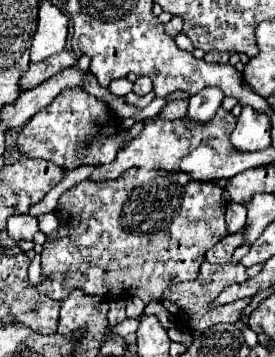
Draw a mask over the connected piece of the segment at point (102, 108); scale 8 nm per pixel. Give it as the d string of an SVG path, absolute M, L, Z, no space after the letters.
M64 89L54 101L38 111L20 131L16 145L28 157L40 157L56 163L62 169L76 169L82 165L100 167L112 163L116 153L124 147L124 135L130 131L120 127L120 119L108 107L82 89Z

